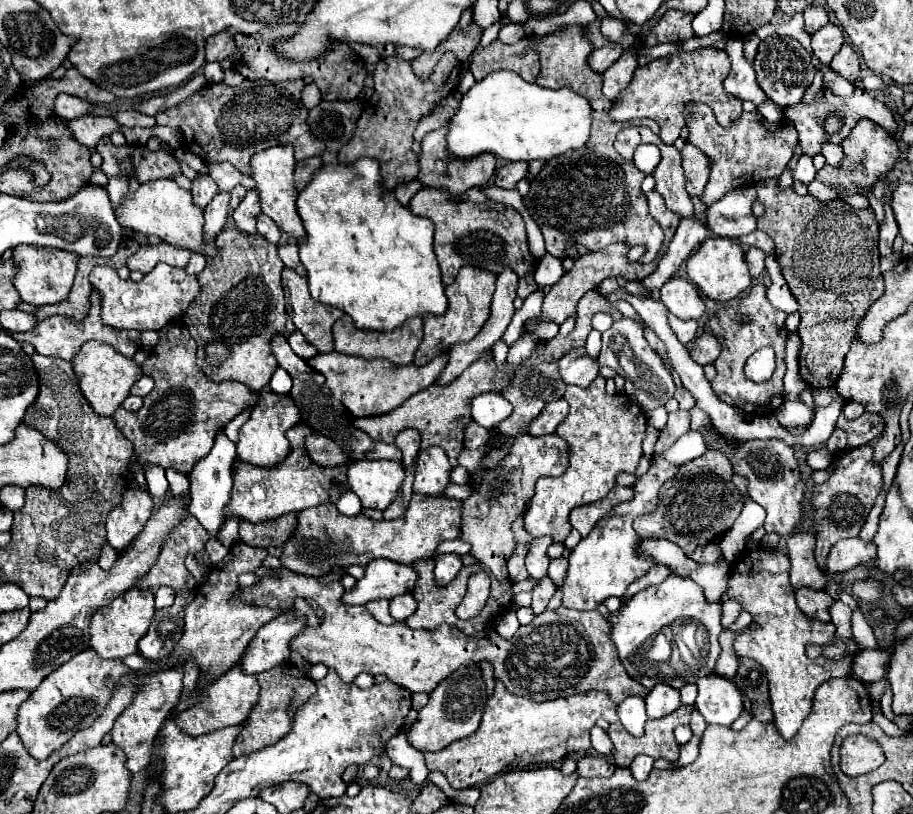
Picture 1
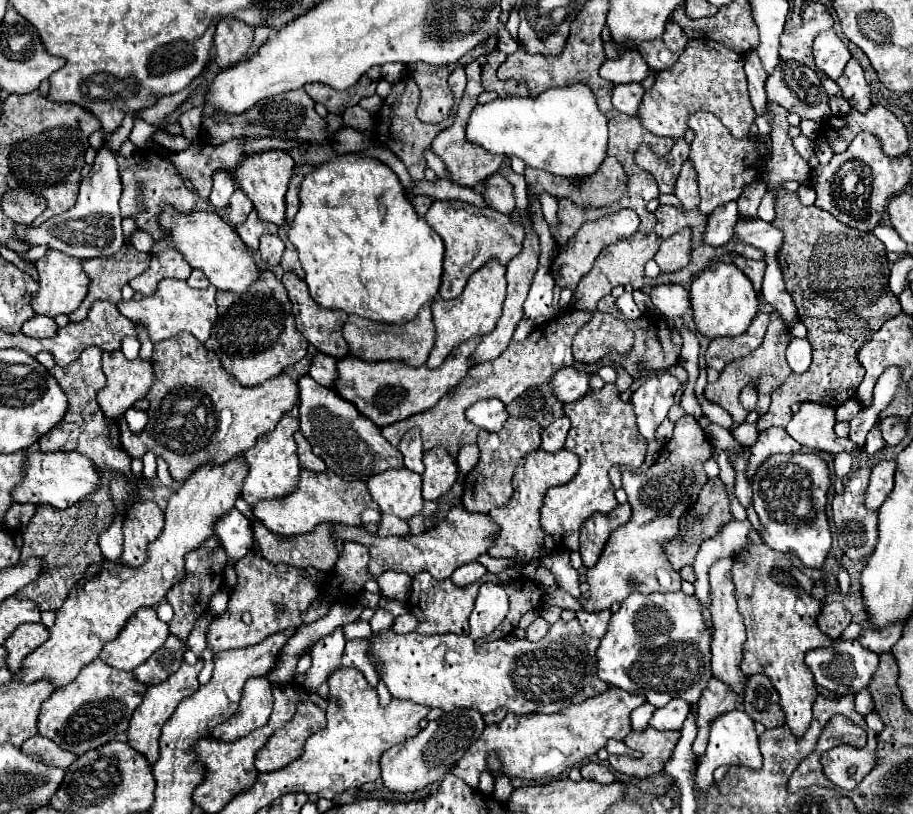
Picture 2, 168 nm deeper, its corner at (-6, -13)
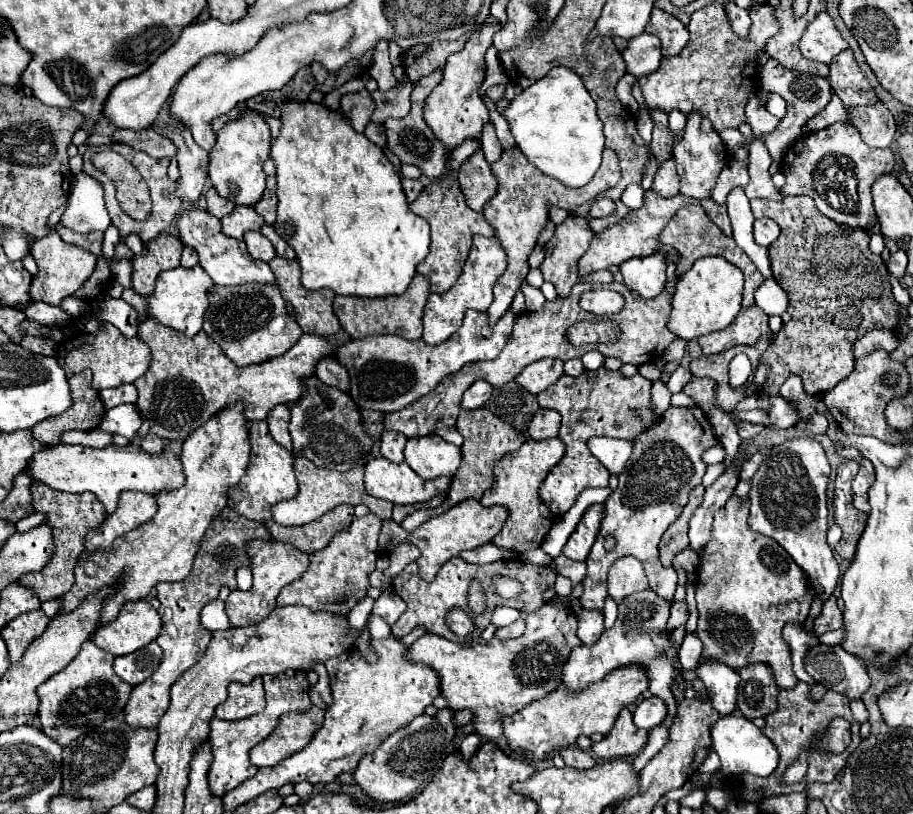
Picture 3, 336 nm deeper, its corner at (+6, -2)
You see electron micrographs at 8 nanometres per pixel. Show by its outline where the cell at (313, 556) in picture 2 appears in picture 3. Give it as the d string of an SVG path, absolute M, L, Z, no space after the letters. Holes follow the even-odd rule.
M337 506L335 510L329 510L319 520L307 524L307 526L279 526L277 522L269 520L265 522L265 528L271 534L271 540L291 544L293 548L313 554L317 550L323 550L335 532L347 528L353 522L353 506Z

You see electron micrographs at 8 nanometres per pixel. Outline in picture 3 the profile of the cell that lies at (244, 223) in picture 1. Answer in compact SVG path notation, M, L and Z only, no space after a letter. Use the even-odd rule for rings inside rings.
M235 206L235 210L221 220L221 224L227 236L241 240L247 230L261 230L265 222L251 206Z

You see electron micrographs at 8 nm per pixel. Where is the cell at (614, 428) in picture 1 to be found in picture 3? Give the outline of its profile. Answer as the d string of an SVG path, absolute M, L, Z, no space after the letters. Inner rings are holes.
M601 366L595 372L585 370L581 376L563 376L551 390L545 390L537 396L541 408L551 408L561 414L559 438L567 444L563 460L547 474L541 484L539 496L551 510L553 518L561 518L577 500L585 488L605 488L609 484L607 468L589 452L587 440L591 436L613 436L613 438L633 438L635 432L641 432L645 424L653 424L653 414L649 410L651 382L641 374L633 378L623 378L621 372L607 370Z

